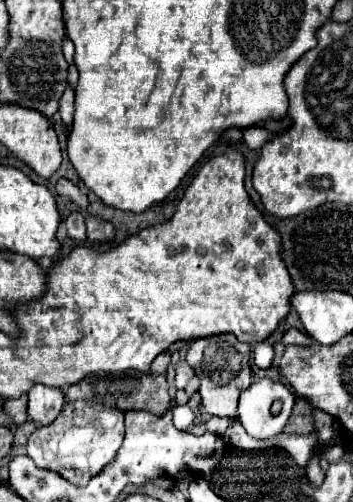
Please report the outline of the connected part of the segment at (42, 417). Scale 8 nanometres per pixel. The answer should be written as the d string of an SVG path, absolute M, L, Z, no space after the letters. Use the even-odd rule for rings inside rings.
M32 386L28 392L28 416L40 426L48 426L62 410L66 398L62 390L50 386Z

